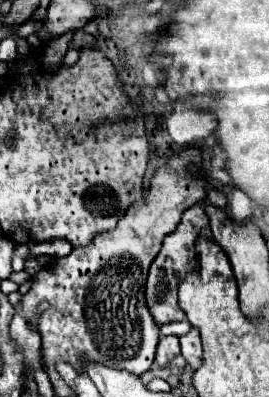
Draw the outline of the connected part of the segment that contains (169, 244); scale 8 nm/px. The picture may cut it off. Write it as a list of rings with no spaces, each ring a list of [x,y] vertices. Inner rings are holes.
[[[195,204],[191,206],[179,226],[175,228],[175,232],[171,232],[169,236],[165,236],[165,242],[163,242],[163,248],[161,252],[157,254],[157,258],[153,260],[151,268],[149,268],[149,278],[147,278],[147,306],[155,318],[155,322],[161,326],[161,324],[167,324],[167,322],[175,322],[175,320],[183,320],[185,318],[185,312],[179,308],[177,304],[177,286],[181,282],[181,278],[195,268],[197,264],[197,252],[195,252],[195,238],[199,236],[199,232],[203,230],[203,226],[207,226],[207,214],[205,210],[201,208],[201,204]]]

